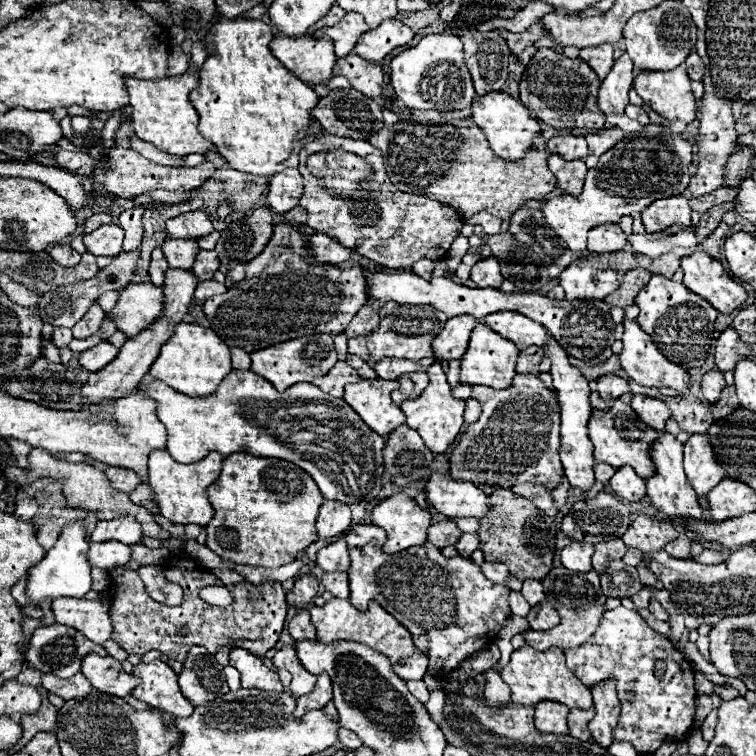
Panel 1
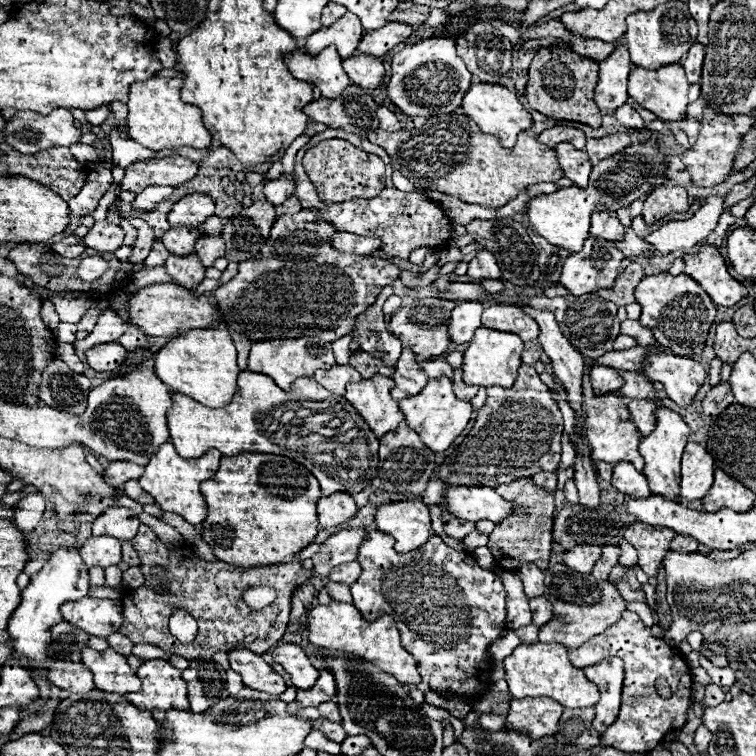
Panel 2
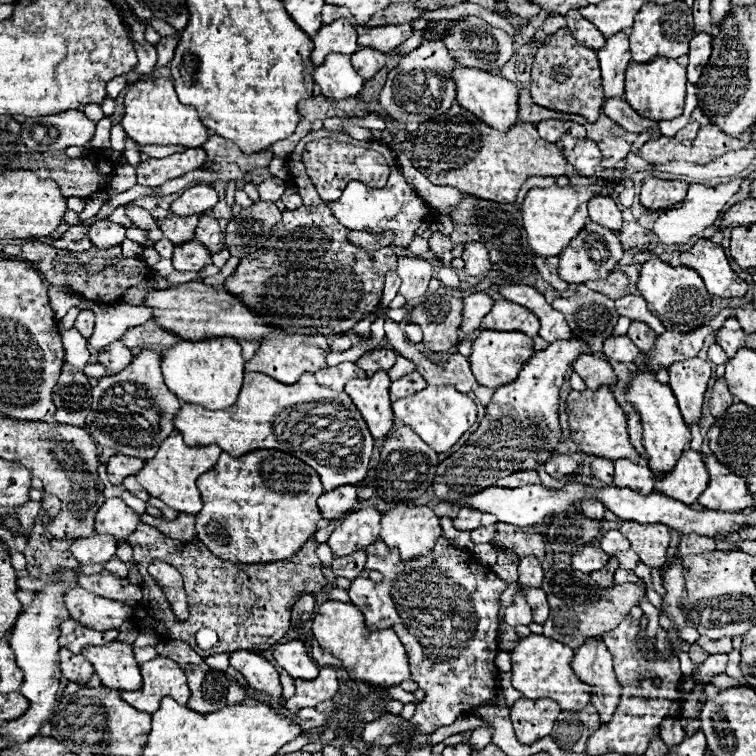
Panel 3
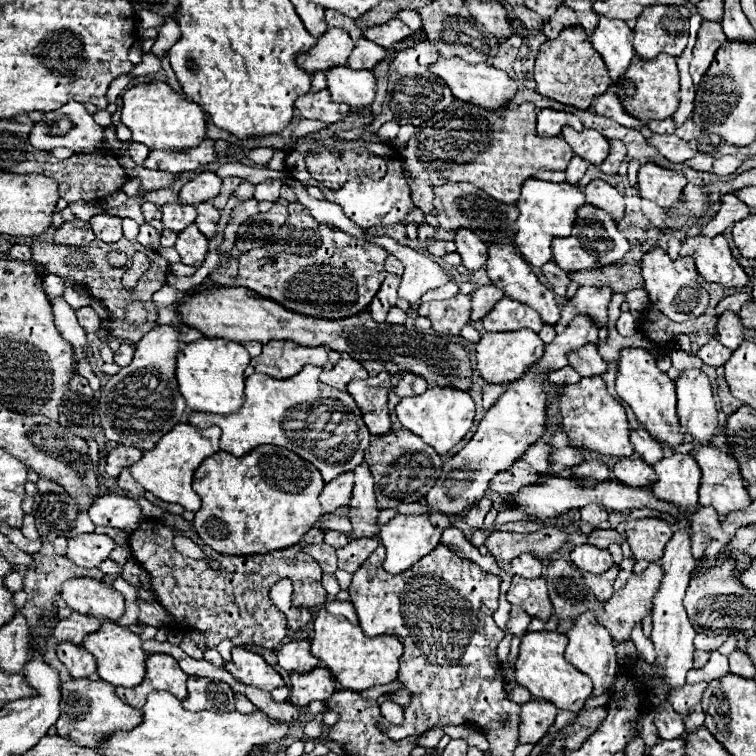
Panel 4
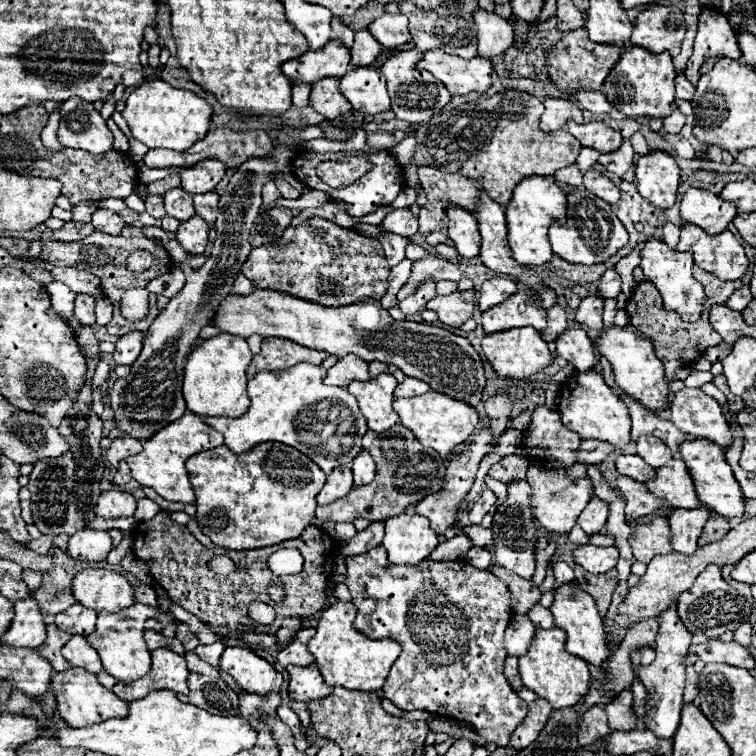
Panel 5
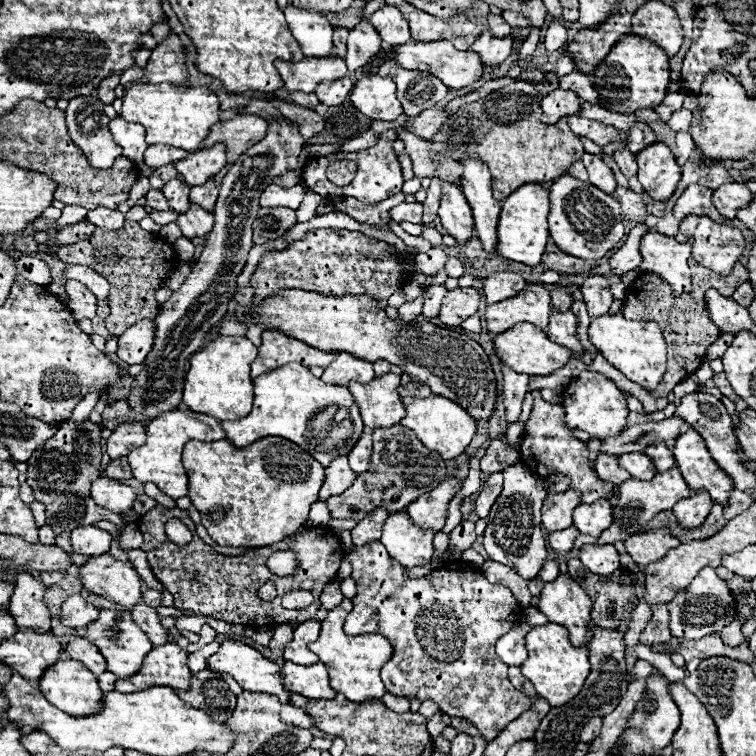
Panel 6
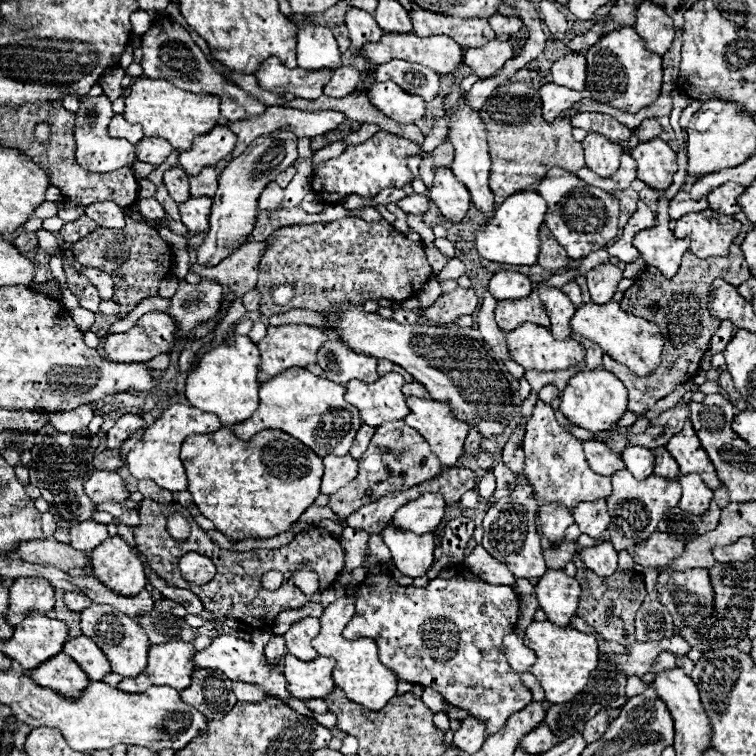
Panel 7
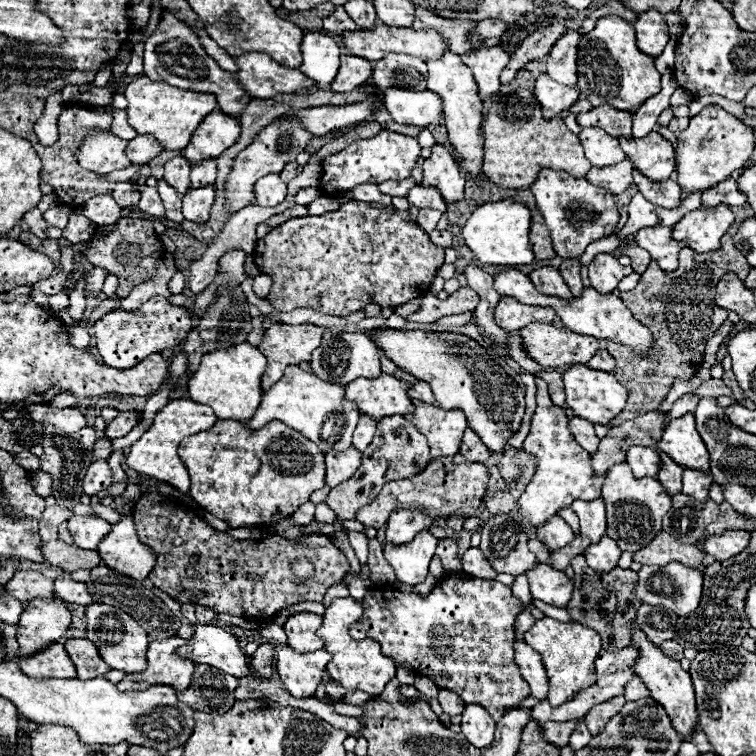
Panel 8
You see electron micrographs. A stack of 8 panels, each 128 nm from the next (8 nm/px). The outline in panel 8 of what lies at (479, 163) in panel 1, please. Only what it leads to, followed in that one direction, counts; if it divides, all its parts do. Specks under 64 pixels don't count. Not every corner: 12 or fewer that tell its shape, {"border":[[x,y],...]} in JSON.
{"border":[[530,90],[486,114],[486,176],[528,188],[540,168],[592,168],[560,118]]}

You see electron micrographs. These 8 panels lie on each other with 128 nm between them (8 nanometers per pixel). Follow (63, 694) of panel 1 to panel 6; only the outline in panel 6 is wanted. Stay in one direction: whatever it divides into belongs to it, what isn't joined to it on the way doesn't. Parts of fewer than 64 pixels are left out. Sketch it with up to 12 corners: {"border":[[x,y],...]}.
{"border":[[86,638],[64,646],[64,656],[96,676],[106,672],[104,656]]}

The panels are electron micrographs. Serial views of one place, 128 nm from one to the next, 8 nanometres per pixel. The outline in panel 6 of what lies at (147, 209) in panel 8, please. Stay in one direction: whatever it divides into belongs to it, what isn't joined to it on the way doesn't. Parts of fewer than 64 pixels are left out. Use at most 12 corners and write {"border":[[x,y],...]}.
{"border":[[152,210],[148,214],[156,224],[164,226],[178,218],[176,212]]}

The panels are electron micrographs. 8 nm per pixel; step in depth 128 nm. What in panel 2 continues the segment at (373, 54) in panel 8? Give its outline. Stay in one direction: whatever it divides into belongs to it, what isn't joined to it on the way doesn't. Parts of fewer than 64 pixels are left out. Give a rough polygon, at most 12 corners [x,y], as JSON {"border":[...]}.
{"border":[[470,84],[462,110],[512,148],[532,126],[502,84]]}

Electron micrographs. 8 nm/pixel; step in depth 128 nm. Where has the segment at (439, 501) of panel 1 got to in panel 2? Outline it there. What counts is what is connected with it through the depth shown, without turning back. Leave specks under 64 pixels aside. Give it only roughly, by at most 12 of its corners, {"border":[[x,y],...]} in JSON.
{"border":[[450,486],[444,506],[458,518],[502,522],[514,504],[488,486]]}

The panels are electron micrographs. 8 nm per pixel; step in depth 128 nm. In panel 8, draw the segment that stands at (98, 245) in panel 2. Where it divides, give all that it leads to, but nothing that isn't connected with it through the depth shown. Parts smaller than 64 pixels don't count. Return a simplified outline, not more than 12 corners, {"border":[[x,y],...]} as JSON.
{"border":[[94,196],[80,208],[98,226],[116,224],[122,208],[112,196]]}

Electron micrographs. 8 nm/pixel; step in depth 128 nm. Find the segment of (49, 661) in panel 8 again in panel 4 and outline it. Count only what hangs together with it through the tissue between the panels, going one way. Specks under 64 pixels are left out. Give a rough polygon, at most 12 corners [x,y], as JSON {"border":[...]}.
{"border":[[104,680],[60,684],[56,730],[96,748],[102,736],[134,728],[138,708]]}

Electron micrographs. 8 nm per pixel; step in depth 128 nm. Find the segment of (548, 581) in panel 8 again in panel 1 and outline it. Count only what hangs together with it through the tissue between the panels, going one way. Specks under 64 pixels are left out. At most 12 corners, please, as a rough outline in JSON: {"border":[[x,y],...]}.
{"border":[[614,680],[592,688],[596,716],[588,724],[598,746],[612,744],[620,716]]}

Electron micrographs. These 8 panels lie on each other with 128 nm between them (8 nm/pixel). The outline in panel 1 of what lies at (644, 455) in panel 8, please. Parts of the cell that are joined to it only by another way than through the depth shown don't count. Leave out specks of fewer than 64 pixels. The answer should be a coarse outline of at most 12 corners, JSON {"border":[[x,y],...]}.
{"border":[[632,466],[610,478],[614,494],[630,502],[646,496],[646,482]]}

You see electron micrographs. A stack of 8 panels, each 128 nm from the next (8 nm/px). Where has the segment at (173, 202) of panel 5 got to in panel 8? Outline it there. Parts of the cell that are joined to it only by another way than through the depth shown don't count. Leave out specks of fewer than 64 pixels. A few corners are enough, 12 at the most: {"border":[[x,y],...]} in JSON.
{"border":[[176,156],[166,162],[164,180],[186,194],[190,164]]}

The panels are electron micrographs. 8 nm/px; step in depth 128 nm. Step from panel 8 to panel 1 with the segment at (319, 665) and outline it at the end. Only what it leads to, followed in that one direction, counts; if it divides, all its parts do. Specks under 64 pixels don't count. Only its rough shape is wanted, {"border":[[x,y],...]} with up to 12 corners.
{"border":[[320,674],[310,694],[296,698],[294,716],[322,710],[332,700],[330,676]]}

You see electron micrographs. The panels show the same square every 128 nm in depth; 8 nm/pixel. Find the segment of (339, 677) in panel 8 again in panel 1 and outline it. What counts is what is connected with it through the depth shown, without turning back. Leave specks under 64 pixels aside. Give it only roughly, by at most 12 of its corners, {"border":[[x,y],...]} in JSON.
{"border":[[334,598],[310,608],[316,638],[366,644],[402,680],[422,680],[428,656],[374,602]]}

